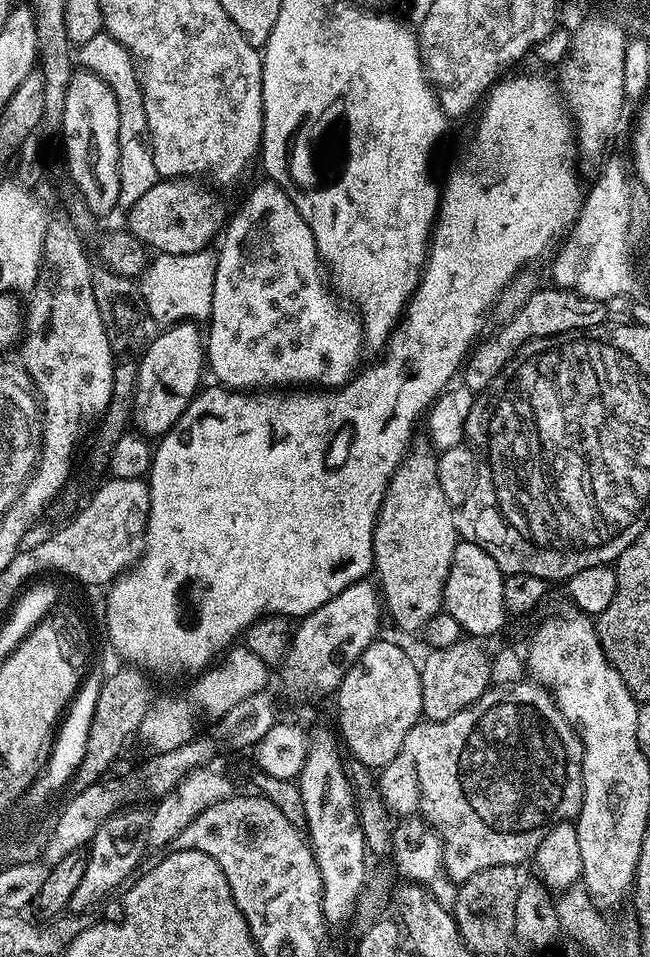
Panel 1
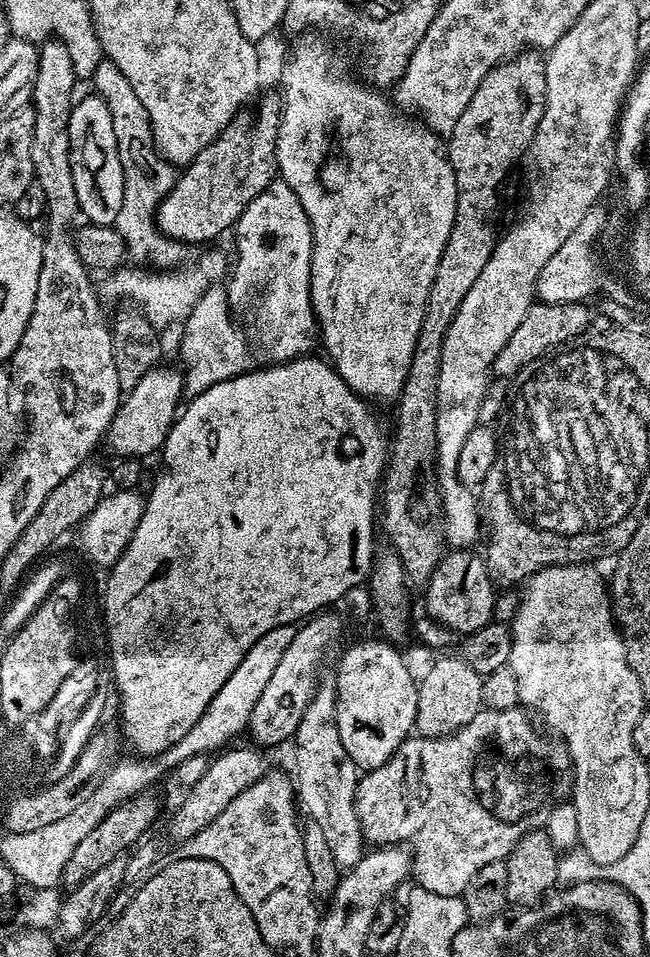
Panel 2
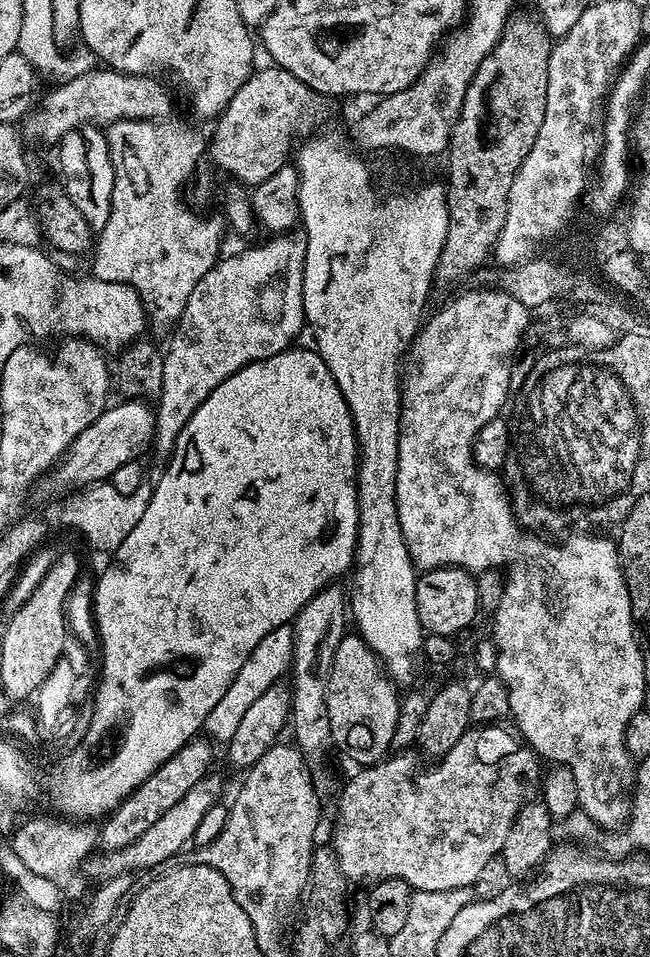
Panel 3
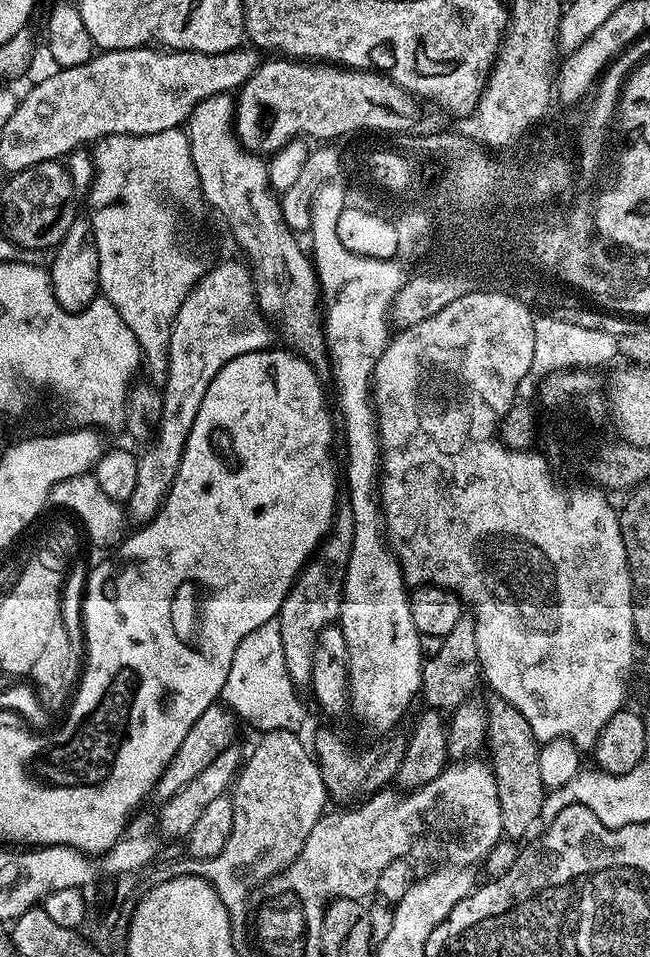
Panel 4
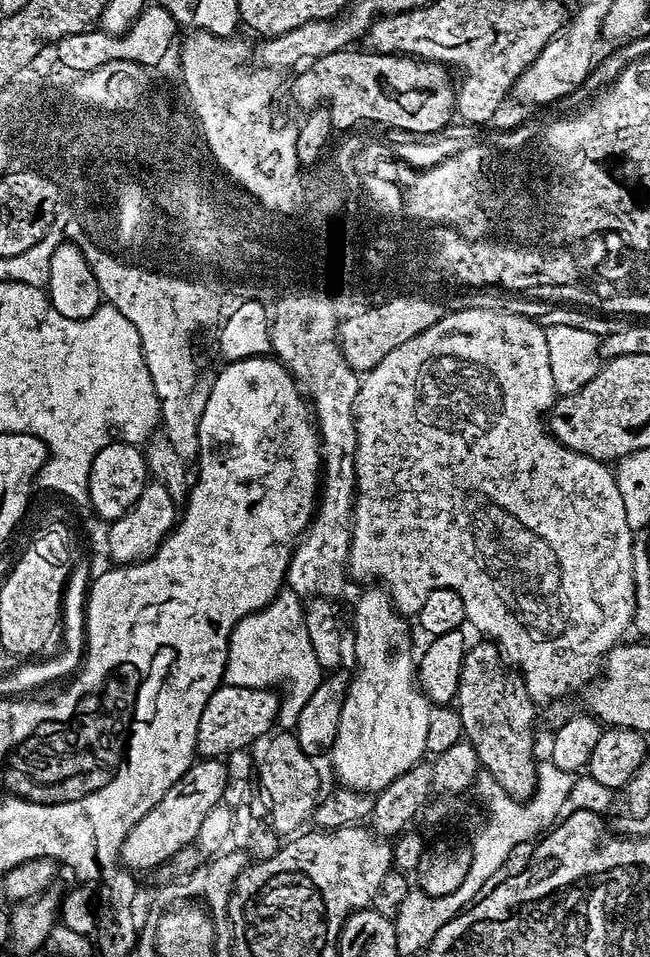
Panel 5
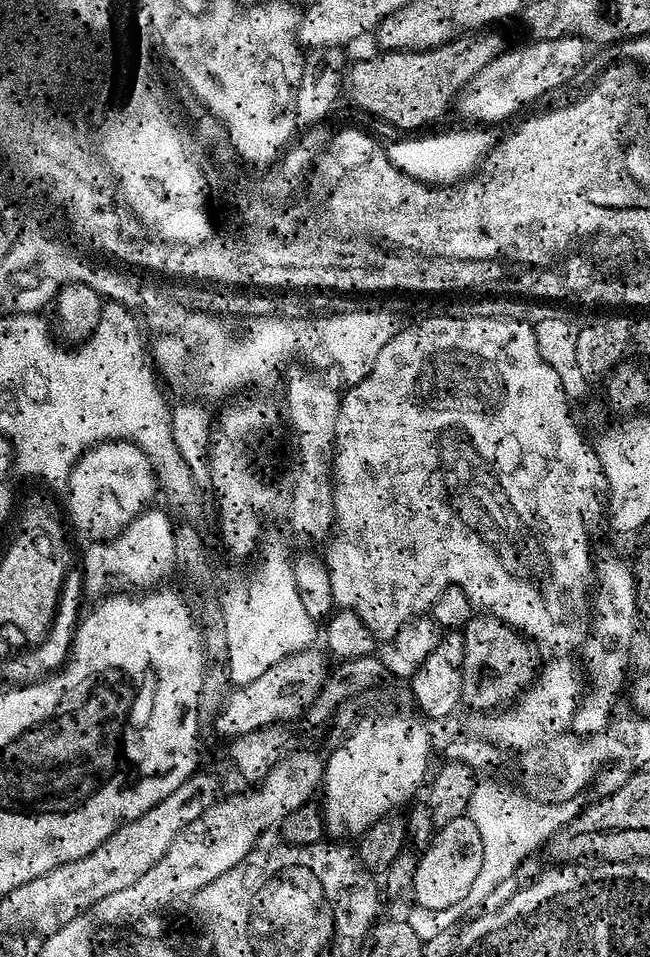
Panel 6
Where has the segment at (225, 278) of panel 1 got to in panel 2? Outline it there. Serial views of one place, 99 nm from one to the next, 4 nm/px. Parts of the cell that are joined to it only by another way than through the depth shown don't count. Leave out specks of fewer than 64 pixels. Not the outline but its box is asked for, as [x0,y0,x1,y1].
[226,180,318,364]

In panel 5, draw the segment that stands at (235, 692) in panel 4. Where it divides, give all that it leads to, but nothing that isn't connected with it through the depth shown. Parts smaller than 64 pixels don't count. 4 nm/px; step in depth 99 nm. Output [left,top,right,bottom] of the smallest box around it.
[224,592,324,730]

